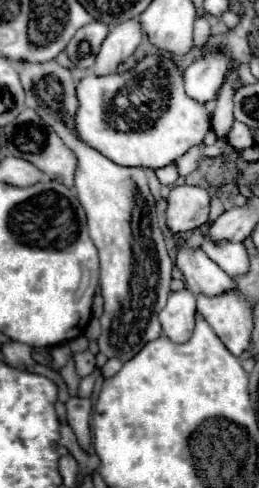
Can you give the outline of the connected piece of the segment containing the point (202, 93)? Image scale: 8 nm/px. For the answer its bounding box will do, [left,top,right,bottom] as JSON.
[183,52,227,104]

